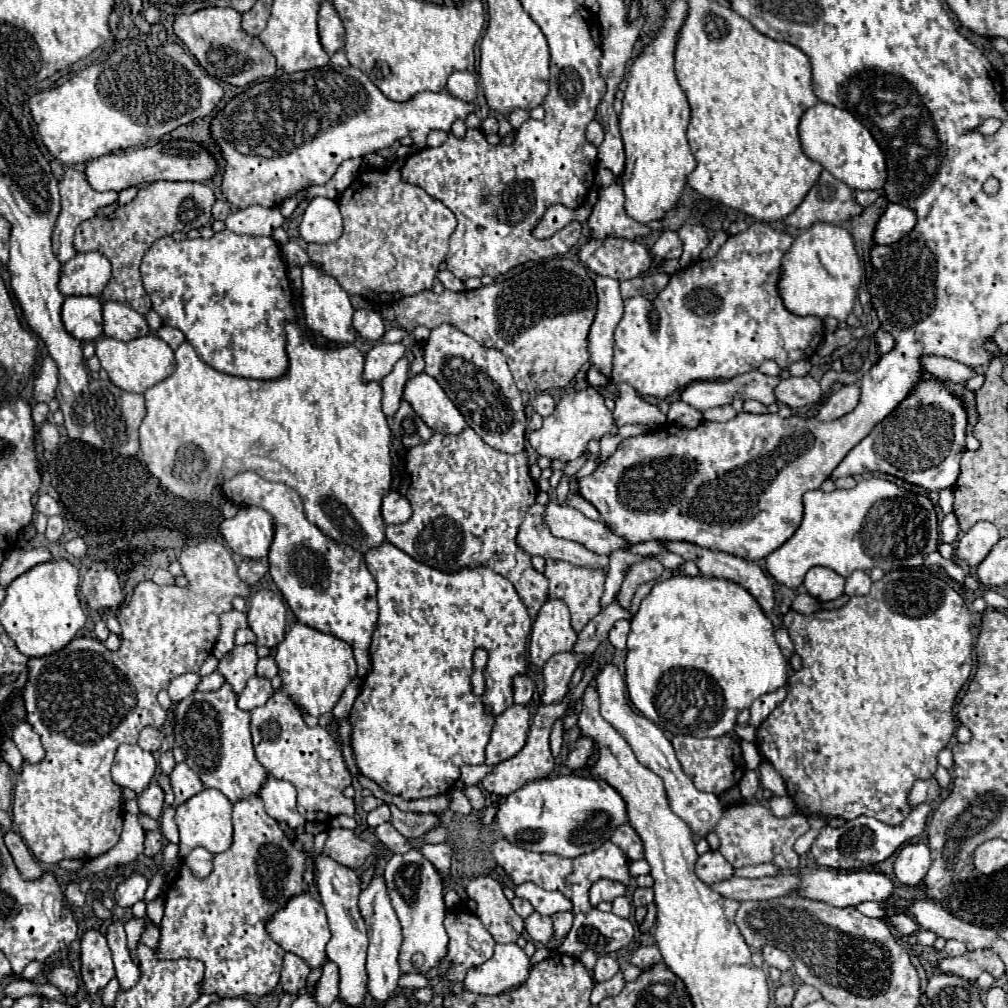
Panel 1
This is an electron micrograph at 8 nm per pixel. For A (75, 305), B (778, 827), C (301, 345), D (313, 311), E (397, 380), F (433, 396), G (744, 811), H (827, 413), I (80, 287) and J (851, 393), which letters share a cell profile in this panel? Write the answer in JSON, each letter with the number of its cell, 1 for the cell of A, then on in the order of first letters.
{"A":1,"B":2,"C":3,"D":4,"E":5,"F":6,"G":2,"H":7,"I":8,"J":7}

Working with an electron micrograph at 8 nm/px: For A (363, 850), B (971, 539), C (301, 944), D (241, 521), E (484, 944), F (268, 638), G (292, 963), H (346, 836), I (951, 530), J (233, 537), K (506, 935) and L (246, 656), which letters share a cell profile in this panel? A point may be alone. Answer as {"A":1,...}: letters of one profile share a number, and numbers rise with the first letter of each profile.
{"A":1,"B":2,"C":3,"D":4,"E":5,"F":6,"G":7,"H":1,"I":8,"J":4,"K":9,"L":10}

